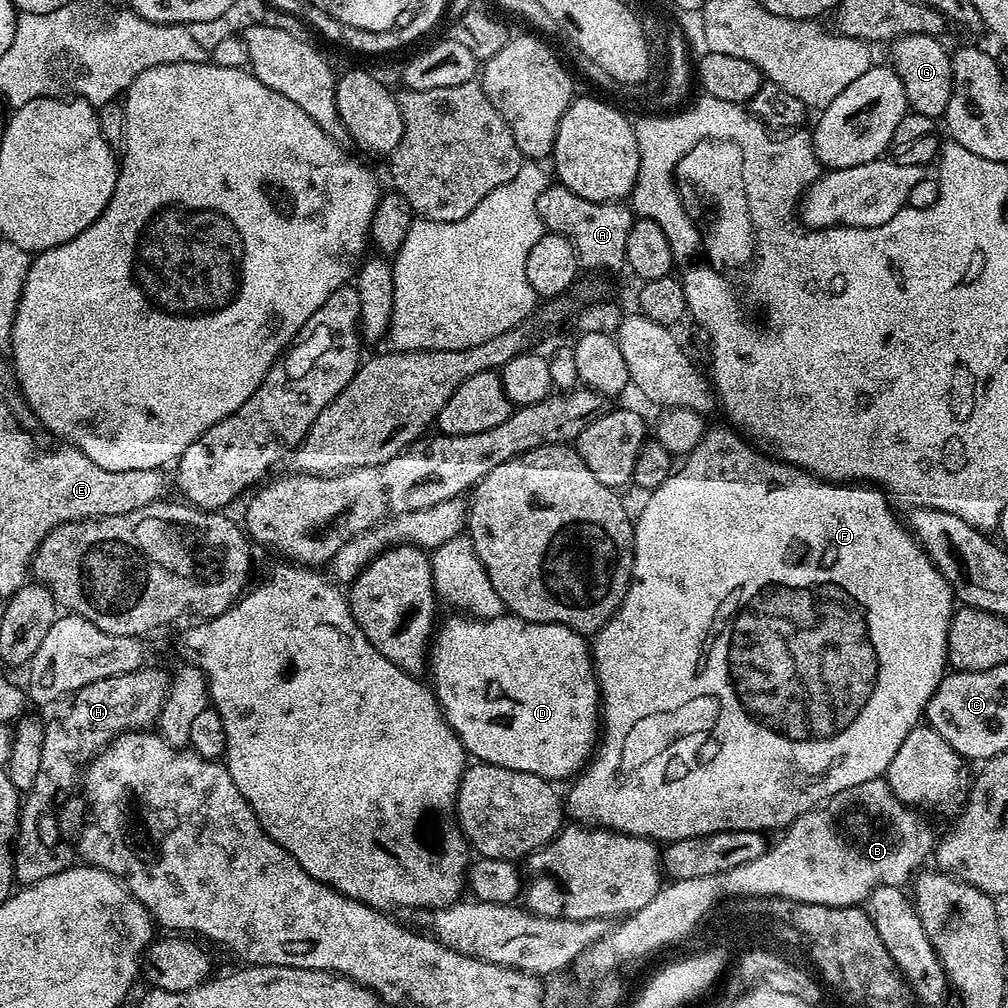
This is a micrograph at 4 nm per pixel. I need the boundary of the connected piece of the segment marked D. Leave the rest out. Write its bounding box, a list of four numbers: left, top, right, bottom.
[430,614,602,782]

